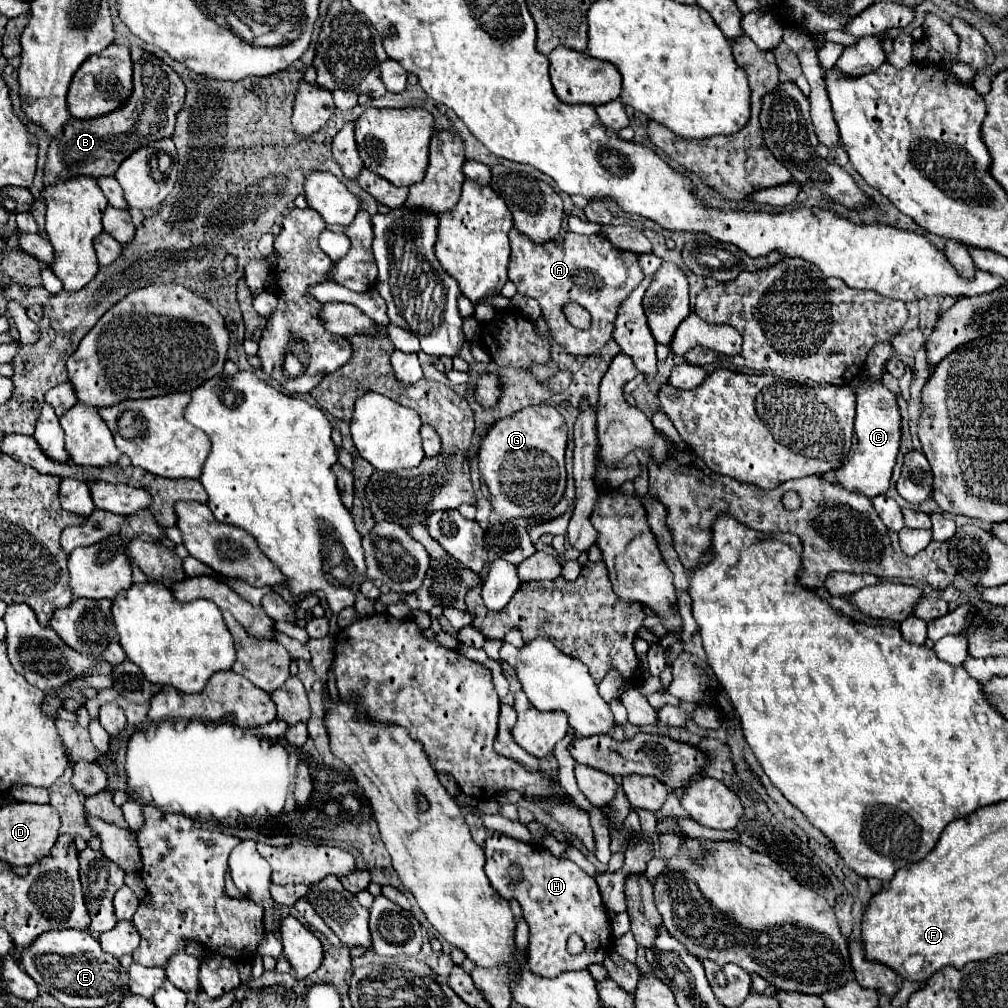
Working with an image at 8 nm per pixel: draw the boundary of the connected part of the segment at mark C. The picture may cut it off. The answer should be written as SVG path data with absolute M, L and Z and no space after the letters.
M864 374L852 382L852 388L856 388L854 430L858 436L858 446L854 456L836 470L836 484L840 484L850 492L858 492L868 498L874 498L886 494L890 488L890 476L900 448L900 412L898 412L896 396L880 380L872 382Z

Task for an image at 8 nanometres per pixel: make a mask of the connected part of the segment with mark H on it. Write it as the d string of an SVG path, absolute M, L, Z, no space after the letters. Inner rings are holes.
M490 832L486 838L486 876L494 890L506 900L516 898L522 906L524 918L530 926L532 956L528 956L528 970L544 976L556 978L562 972L582 970L590 964L602 964L606 954L614 948L610 916L600 898L596 880L578 868L570 860L560 860L552 856L546 848L538 844L524 844L514 838ZM508 866L520 866L520 882L514 882L508 874ZM570 934L580 934L586 942L586 950L578 956L572 956L566 950L566 940Z

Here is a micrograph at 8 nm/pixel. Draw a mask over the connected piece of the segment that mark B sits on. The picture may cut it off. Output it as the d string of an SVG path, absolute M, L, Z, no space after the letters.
M130 48L130 52L134 62L134 92L130 100L122 106L122 110L94 120L68 118L62 140L50 142L44 166L44 186L52 186L56 178L112 176L132 152L174 134L176 114L184 104L184 84L180 76L160 58L148 54L142 48Z

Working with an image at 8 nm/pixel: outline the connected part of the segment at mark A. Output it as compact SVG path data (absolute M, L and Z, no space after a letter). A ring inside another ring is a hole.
M516 228L510 230L510 246L512 256L508 276L518 286L520 294L526 294L540 302L542 314L548 320L554 340L572 354L598 352L598 348L602 348L602 344L612 338L614 316L618 314L622 300L626 300L626 296L644 278L644 272L638 264L638 254L612 246L606 236L580 236L572 232L564 236L562 246L558 242L534 244ZM568 302L576 302L586 308L594 320L594 328L574 328L562 312L564 304Z

